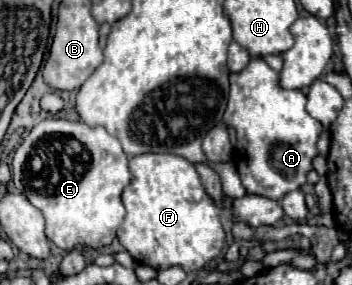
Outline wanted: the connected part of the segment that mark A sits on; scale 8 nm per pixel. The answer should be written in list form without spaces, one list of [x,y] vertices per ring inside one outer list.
[[[252,58],[240,72],[230,74],[230,96],[224,112],[226,126],[234,126],[238,134],[236,144],[236,168],[242,186],[248,194],[264,196],[270,200],[282,200],[284,194],[298,190],[306,184],[306,176],[312,170],[312,160],[318,156],[318,140],[322,124],[306,112],[306,96],[300,90],[284,90],[278,84],[278,72],[274,72],[262,58]]]

